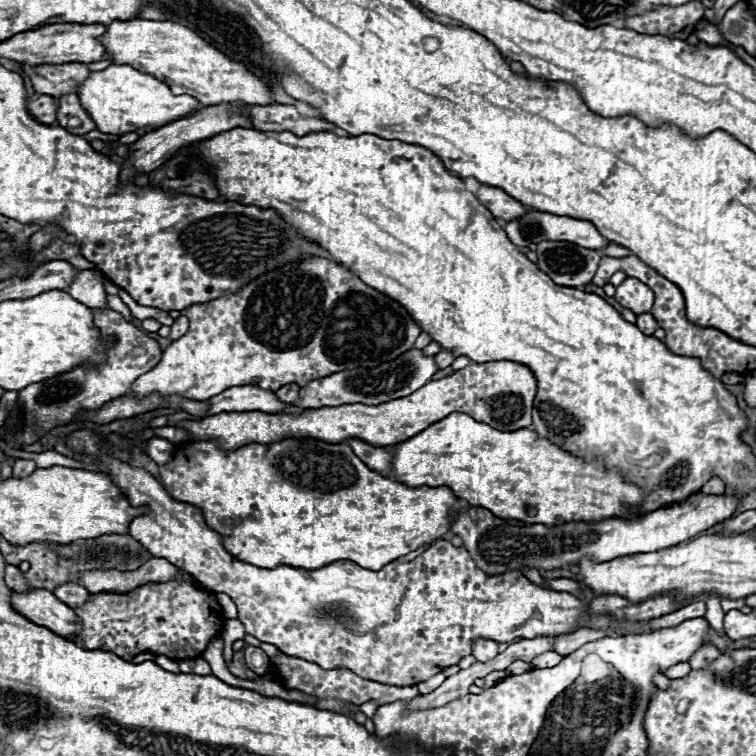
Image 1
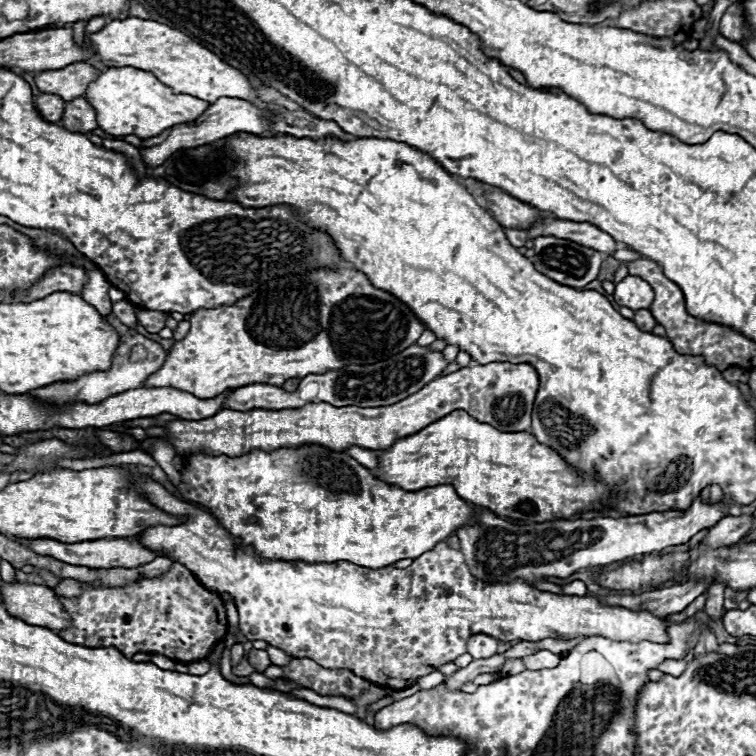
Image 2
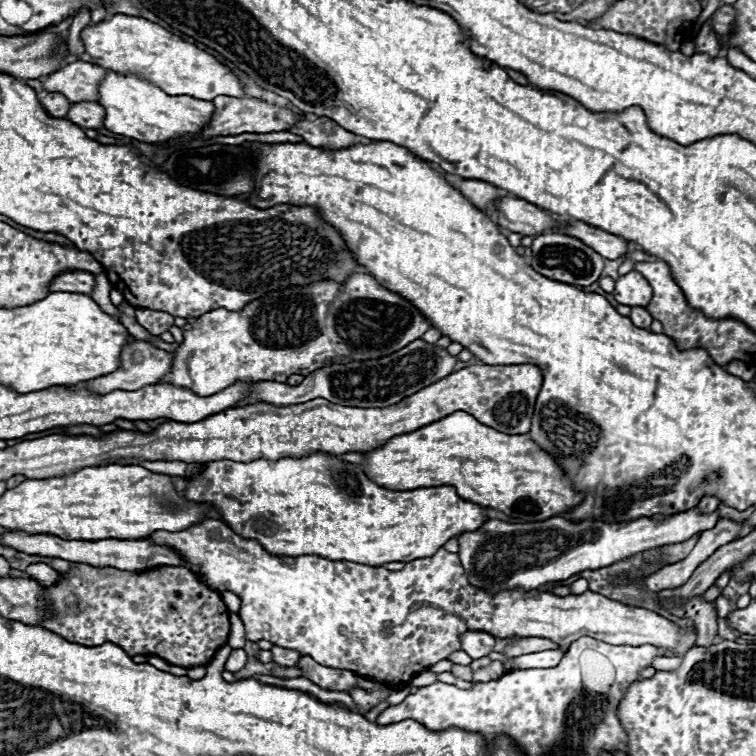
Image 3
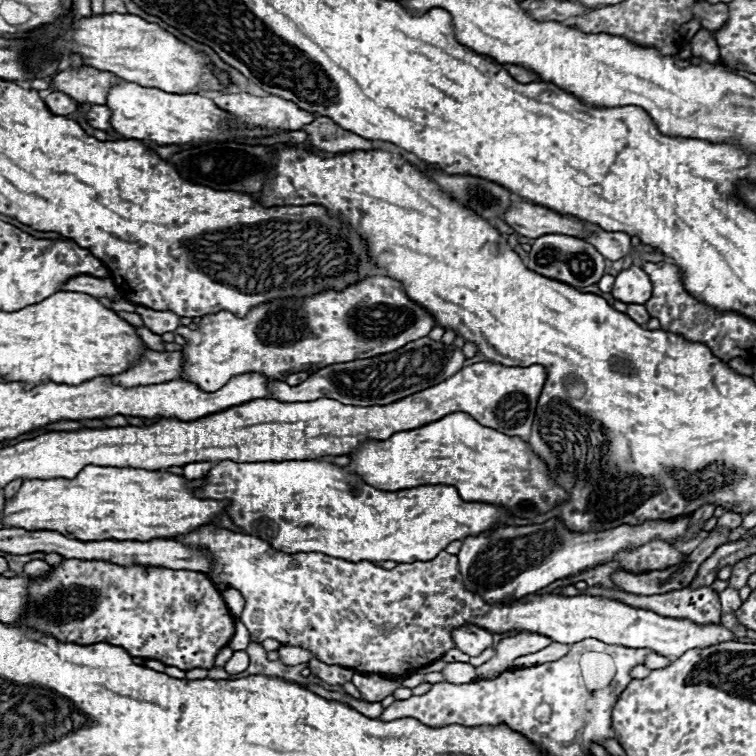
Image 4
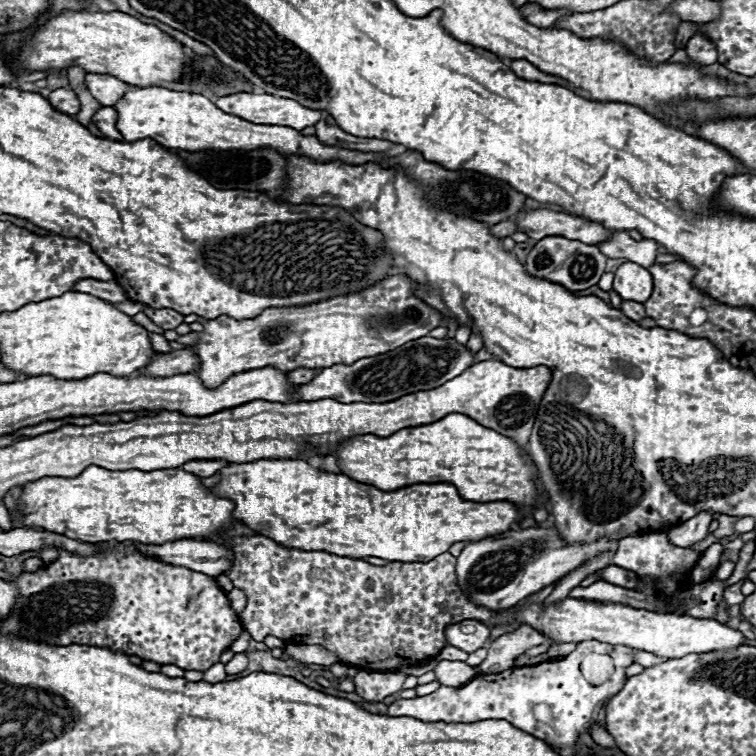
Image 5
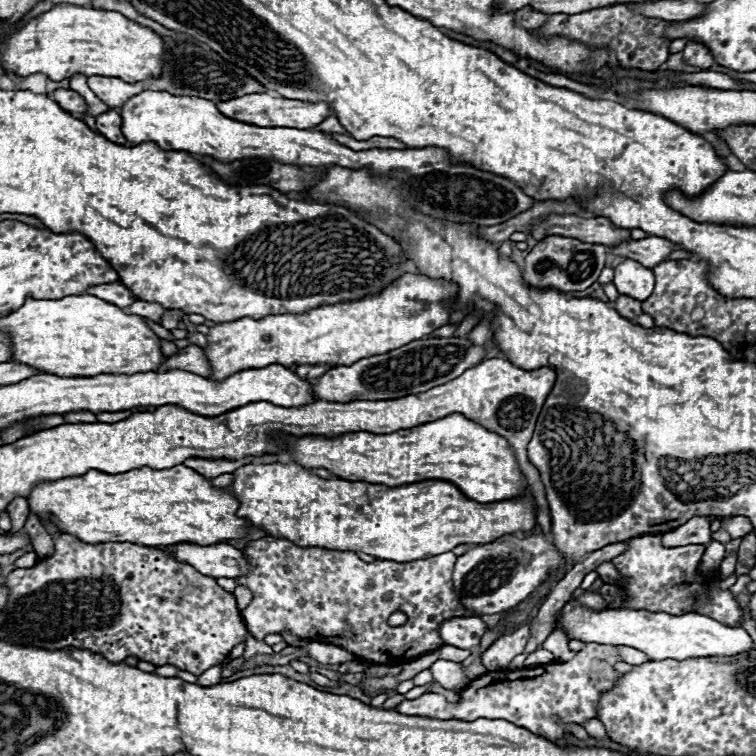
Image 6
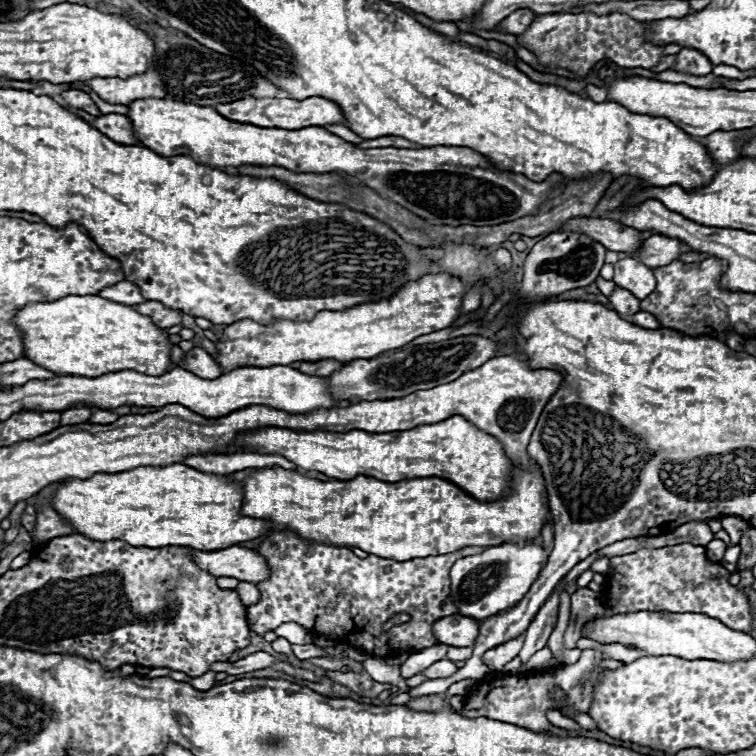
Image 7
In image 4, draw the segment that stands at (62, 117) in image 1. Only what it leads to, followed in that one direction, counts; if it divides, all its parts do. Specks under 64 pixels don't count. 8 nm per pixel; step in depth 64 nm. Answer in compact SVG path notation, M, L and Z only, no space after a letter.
M94 104L94 106L90 106L90 110L86 112L86 122L92 126L92 128L96 128L96 130L110 130L110 124L108 124L108 120L110 120L110 110L106 108L106 106L100 106L100 104Z

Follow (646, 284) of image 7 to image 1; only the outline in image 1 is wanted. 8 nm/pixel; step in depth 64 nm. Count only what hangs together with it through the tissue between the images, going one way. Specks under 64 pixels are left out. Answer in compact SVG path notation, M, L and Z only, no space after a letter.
M626 278L616 288L614 298L622 308L632 310L634 314L650 312L652 306L654 306L654 292L646 284L642 284L640 280L636 280L636 278Z

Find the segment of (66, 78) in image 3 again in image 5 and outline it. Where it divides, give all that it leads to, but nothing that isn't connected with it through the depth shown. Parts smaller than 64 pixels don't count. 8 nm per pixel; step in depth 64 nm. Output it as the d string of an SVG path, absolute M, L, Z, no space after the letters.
M86 74L84 86L102 106L114 106L116 100L130 88L126 82L110 74Z

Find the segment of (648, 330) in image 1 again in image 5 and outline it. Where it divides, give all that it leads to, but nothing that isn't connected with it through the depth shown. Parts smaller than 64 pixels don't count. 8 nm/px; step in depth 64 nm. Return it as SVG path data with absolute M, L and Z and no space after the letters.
M624 300L624 302L622 302L622 312L624 312L628 318L632 318L634 322L640 322L642 318L646 318L644 304L640 304L640 302L628 302L628 300Z

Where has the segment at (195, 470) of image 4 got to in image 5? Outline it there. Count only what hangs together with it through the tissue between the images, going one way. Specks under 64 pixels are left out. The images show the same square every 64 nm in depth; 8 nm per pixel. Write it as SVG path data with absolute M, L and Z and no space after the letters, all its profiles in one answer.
M192 460L186 464L186 470L196 474L198 478L208 478L214 472L218 472L220 468L224 468L224 464L228 464L228 462L224 462L224 460Z

